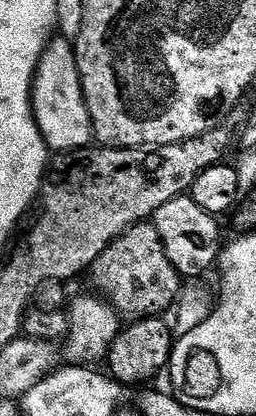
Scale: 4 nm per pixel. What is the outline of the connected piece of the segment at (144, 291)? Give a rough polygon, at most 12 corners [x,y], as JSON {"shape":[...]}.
{"shape":[[128,227],[87,278],[118,316],[172,308],[182,276],[157,228]]}

